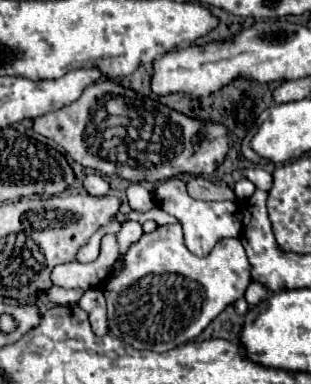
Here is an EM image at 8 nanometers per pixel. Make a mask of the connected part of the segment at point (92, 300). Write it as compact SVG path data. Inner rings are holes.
M88 289L84 297L78 301L78 305L90 315L92 331L102 337L108 333L108 323L106 323L106 299L100 289Z

